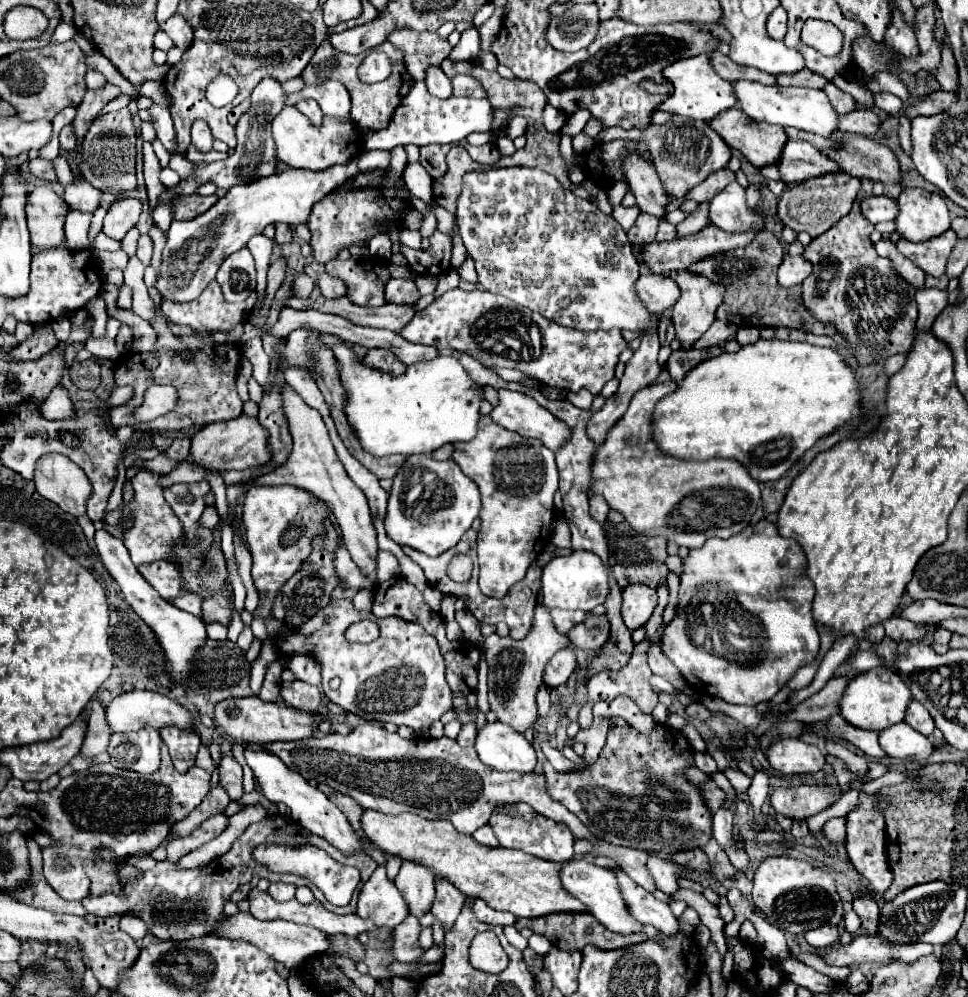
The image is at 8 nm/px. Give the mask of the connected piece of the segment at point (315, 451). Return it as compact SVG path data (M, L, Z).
M289 385L283 387L283 403L285 403L285 415L289 419L289 427L291 427L291 435L293 435L293 451L283 467L277 467L271 475L269 473L263 475L261 479L253 481L253 485L283 485L283 483L287 483L287 485L307 489L313 495L331 503L333 515L337 519L337 525L341 527L343 543L345 543L351 559L355 559L355 563L359 563L359 569L363 573L367 573L371 583L375 585L377 583L375 569L377 569L379 547L377 547L377 531L371 521L367 497L363 495L363 491L359 491L359 487L355 487L355 483L351 483L349 475L345 475L345 469L335 455L335 449L331 445L327 427L325 427L319 411L307 407L305 401Z

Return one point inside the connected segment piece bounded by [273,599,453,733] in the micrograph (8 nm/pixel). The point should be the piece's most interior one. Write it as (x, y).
(399, 678)

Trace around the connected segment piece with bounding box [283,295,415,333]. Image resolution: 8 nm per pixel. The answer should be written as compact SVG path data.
M293 295L287 297L283 307L291 307L297 311L307 311L307 309L317 309L321 313L333 313L339 315L353 325L363 325L363 327L379 327L379 329L389 329L397 333L399 329L405 327L405 323L411 321L415 315L413 305L381 305L381 307L359 307L353 305L347 297L341 299L295 299Z

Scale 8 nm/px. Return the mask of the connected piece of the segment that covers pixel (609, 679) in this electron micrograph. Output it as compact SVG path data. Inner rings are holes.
M659 611L653 613L653 617L645 625L647 639L641 641L639 645L635 645L629 663L619 671L601 671L601 673L593 675L587 683L587 687L593 687L593 685L619 687L619 693L629 695L639 705L641 713L651 715L651 711L658 704L658 696L649 685L649 679L651 679L653 673L647 665L647 653L645 651L651 645L651 639L657 637L657 631L661 629L661 623L663 623L661 613Z

